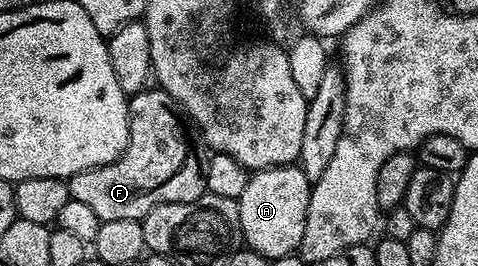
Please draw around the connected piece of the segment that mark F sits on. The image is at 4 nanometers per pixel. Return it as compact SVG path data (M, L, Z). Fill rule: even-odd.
M148 87L130 98L129 143L113 163L86 169L69 178L71 199L86 206L99 217L109 220L137 220L165 203L193 203L205 192L205 169L201 157L191 150L183 130L185 117L167 92Z

